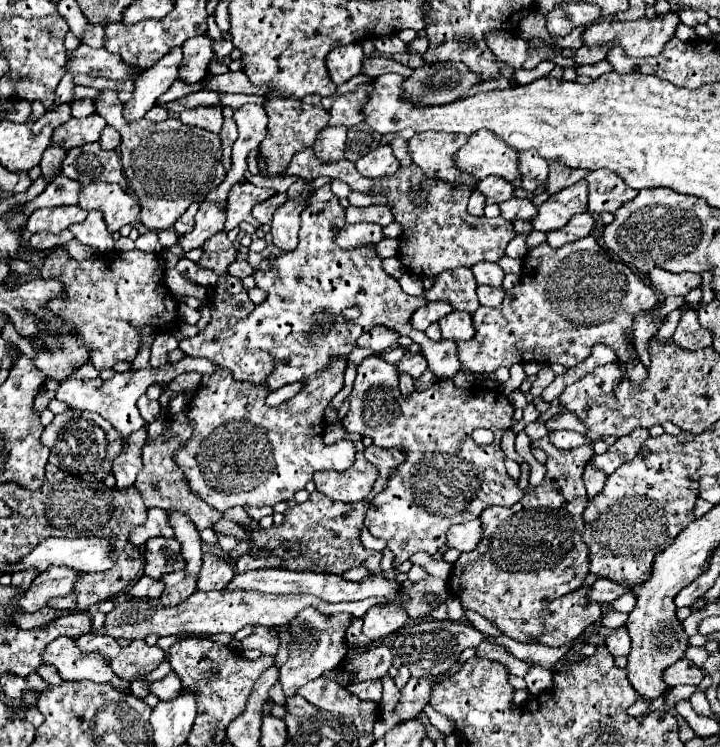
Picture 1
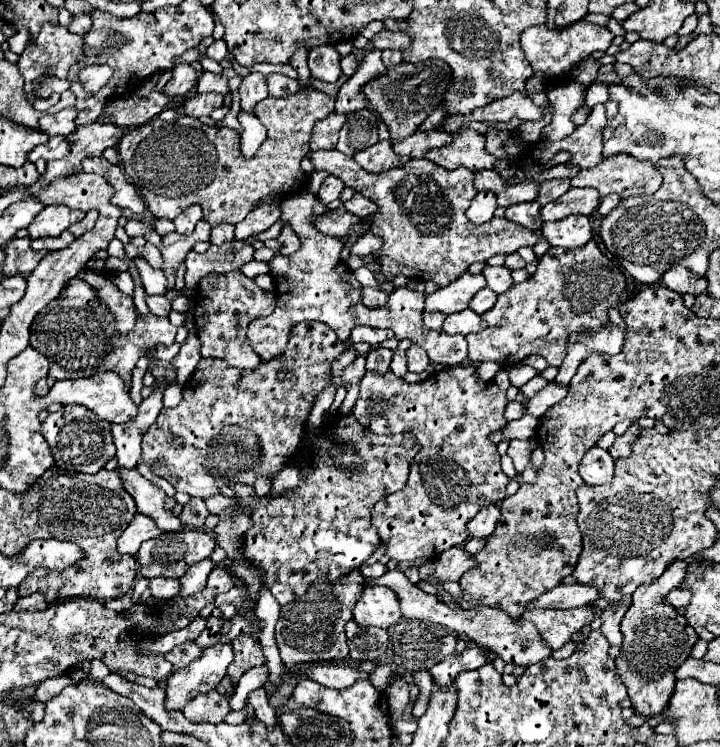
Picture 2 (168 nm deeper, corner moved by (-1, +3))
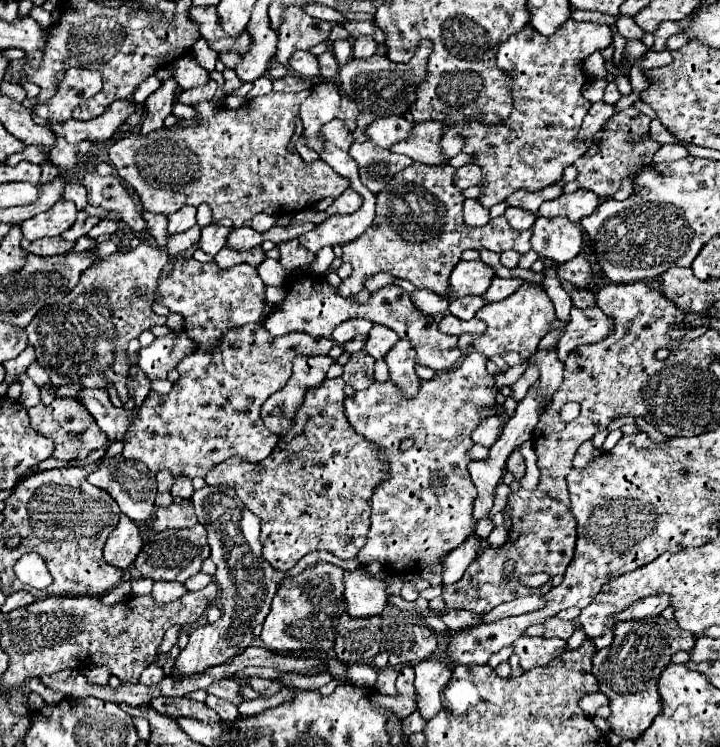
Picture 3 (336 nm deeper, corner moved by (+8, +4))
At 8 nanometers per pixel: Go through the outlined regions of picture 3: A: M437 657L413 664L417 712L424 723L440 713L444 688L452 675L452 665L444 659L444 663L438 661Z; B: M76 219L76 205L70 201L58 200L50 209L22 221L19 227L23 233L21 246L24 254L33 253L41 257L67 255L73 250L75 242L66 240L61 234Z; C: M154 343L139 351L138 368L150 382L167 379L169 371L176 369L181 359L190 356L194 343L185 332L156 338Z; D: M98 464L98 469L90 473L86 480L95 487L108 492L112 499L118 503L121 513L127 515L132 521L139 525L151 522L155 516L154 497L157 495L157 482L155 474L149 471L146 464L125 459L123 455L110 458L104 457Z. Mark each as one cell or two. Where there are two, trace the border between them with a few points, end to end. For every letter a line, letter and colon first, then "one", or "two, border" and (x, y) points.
A: one
B: two, border (60, 236), (55, 235), (33, 240), (23, 238)
C: one
D: one

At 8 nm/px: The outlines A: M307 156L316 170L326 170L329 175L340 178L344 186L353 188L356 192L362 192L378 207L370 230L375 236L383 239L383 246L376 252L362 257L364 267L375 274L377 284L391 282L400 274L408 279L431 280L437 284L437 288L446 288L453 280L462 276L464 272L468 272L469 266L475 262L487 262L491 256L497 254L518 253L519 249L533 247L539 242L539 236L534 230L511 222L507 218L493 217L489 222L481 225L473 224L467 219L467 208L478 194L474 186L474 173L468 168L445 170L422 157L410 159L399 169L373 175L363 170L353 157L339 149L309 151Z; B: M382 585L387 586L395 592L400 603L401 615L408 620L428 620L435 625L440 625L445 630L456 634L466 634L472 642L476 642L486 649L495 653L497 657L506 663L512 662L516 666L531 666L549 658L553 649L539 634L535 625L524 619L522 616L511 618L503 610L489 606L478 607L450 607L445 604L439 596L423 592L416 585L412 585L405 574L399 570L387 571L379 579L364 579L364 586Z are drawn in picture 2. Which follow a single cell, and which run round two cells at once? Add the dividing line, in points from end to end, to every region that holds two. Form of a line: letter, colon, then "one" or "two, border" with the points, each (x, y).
A: one
B: one

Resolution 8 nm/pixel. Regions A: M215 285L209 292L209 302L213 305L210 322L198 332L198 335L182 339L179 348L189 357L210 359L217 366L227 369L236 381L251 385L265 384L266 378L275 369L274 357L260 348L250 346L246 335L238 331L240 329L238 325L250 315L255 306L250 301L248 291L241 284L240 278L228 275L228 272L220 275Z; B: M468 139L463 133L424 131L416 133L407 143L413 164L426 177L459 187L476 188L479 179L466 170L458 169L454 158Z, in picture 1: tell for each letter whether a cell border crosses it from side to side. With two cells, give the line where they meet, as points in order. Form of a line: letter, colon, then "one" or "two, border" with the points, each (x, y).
A: one
B: one

